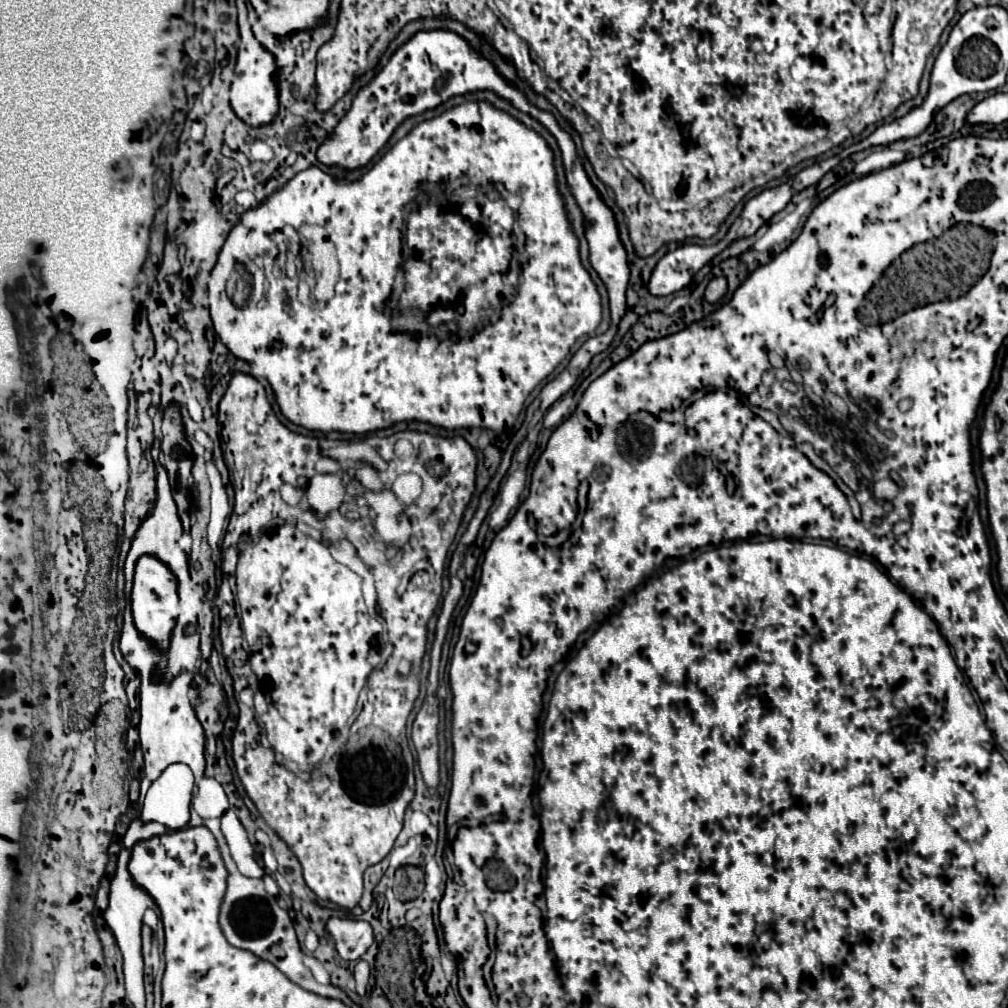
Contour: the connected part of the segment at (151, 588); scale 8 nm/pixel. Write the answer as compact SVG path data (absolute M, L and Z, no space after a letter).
M145 555L137 561L135 567L135 583L131 593L131 607L133 607L133 619L141 635L153 643L153 647L161 653L167 653L171 631L175 627L175 619L179 615L179 597L177 597L177 581L171 575L171 571L155 557Z

